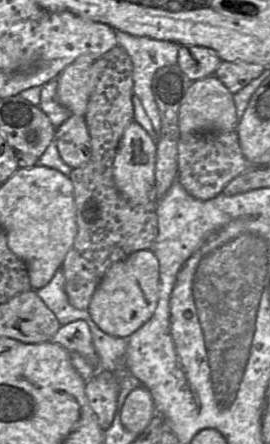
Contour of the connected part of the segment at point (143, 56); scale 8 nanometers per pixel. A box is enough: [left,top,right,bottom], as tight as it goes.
[115,30,181,138]

